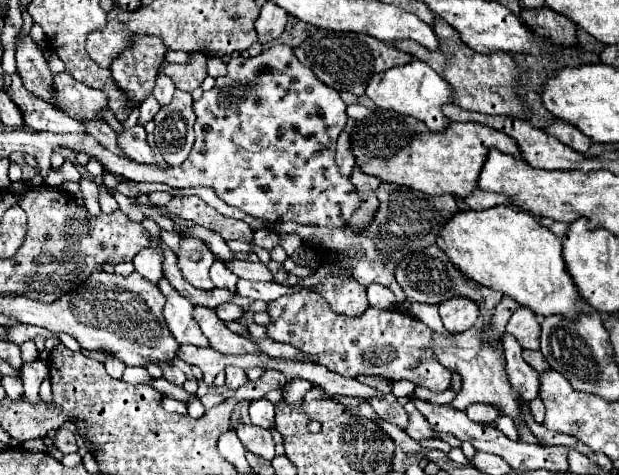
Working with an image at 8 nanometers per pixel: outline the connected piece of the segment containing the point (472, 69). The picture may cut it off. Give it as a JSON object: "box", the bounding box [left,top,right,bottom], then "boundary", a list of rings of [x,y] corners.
{"box":[392,17,524,117],"boundary":[[[434,17],[432,29],[438,37],[438,49],[430,51],[424,45],[416,41],[394,41],[392,45],[404,53],[410,53],[412,57],[428,63],[436,73],[442,75],[442,79],[452,87],[452,95],[456,95],[454,103],[462,109],[468,111],[478,111],[478,113],[488,113],[488,115],[512,115],[512,117],[524,117],[524,107],[518,101],[516,95],[516,73],[518,65],[516,61],[504,53],[504,51],[494,51],[492,55],[476,53],[470,47],[466,47],[456,31],[442,19]]]}

